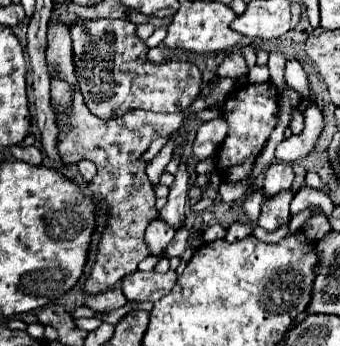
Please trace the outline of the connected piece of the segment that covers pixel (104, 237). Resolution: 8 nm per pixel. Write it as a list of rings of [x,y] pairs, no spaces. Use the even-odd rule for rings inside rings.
[[[76,89],[76,101],[72,103],[72,131],[58,135],[58,151],[64,164],[86,159],[94,161],[98,175],[88,189],[94,197],[102,197],[108,203],[108,225],[104,227],[98,243],[98,255],[90,269],[90,275],[82,287],[82,295],[98,295],[106,289],[116,287],[128,273],[138,269],[138,263],[146,259],[148,247],[144,241],[146,227],[156,219],[156,195],[154,187],[146,177],[146,163],[140,155],[158,137],[174,133],[184,119],[184,113],[152,113],[152,111],[130,111],[116,119],[100,119],[88,107],[80,91]]]

